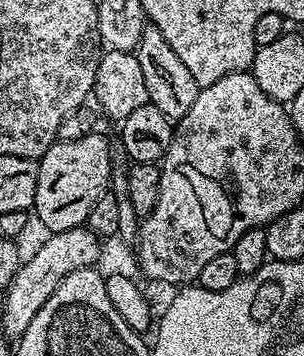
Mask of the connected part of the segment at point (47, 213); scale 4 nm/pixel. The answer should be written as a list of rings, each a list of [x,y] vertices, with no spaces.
[[[100,133],[87,137],[79,137],[79,141],[58,141],[47,149],[45,156],[37,164],[39,169],[39,185],[35,185],[35,201],[32,210],[40,220],[52,231],[66,231],[82,226],[91,213],[91,205],[99,201],[99,197],[106,194],[110,186],[111,157],[109,156],[110,140],[105,140]]]

